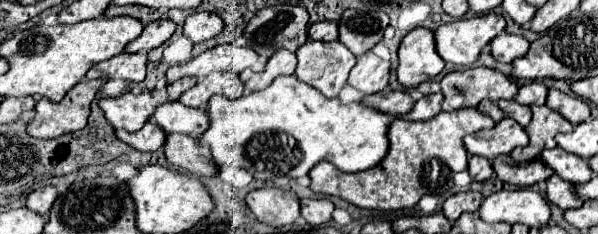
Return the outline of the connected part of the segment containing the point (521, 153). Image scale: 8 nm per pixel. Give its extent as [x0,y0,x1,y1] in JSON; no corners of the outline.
[511,106,573,162]

